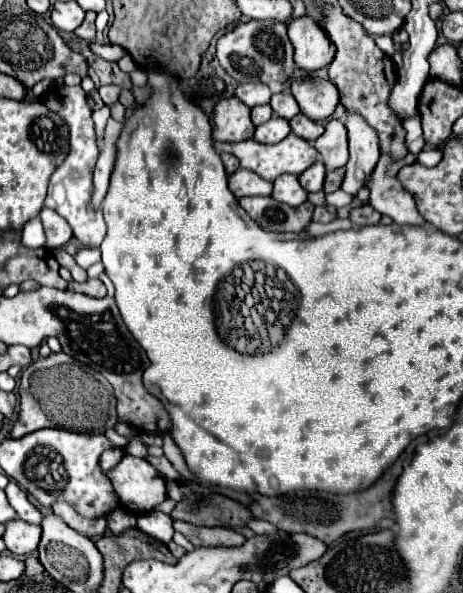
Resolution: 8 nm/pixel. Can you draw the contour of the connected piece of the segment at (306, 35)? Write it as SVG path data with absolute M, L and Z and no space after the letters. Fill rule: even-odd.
M309 16L293 18L287 30L289 30L289 40L295 48L295 62L301 70L313 72L331 64L335 56L333 42L313 18Z

